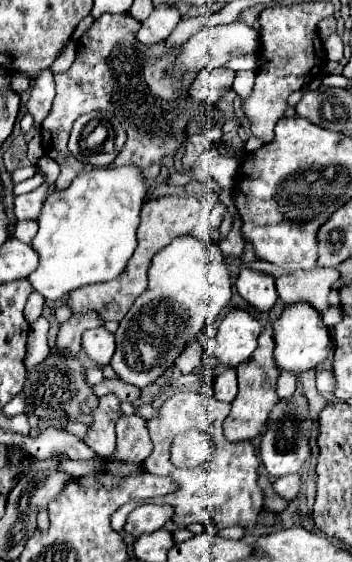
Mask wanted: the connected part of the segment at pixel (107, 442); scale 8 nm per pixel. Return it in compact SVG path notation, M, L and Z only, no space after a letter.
M105 395L99 399L99 405L93 411L93 425L89 427L89 435L85 437L85 443L97 451L97 455L113 455L117 449L115 443L115 423L121 415L117 395Z

